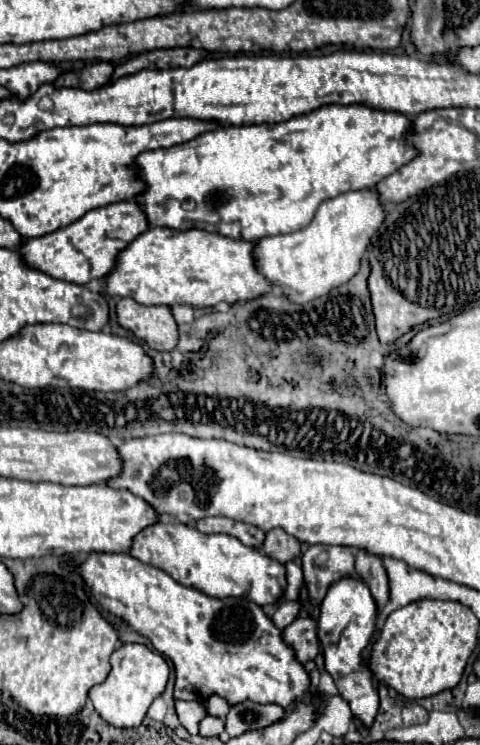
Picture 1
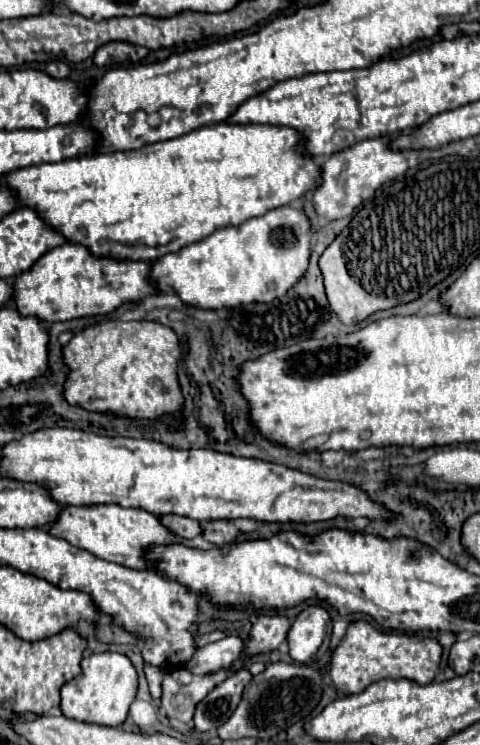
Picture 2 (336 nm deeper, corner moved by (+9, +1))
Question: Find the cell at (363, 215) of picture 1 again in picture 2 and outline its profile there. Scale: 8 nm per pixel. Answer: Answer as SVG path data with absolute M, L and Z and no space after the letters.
M283 206L269 210L263 216L249 218L241 226L227 226L219 228L211 236L193 242L177 252L165 254L163 258L155 260L151 278L157 280L157 290L161 294L169 294L173 290L185 304L203 308L203 310L219 310L219 308L231 308L239 304L253 304L253 302L273 302L275 298L281 298L307 274L309 258L311 258L311 220L301 208Z

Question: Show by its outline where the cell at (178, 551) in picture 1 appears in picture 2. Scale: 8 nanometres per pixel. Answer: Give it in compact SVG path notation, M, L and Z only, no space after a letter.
M117 504L65 506L59 520L51 526L51 534L65 538L69 544L83 548L101 560L135 570L151 570L151 562L143 558L143 550L147 550L147 546L159 546L159 542L181 542L181 538L171 534L171 530L167 530L167 526L163 526L155 514L123 508Z

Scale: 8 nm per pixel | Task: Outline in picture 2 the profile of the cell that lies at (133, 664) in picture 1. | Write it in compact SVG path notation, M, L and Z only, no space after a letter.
M103 652L89 654L81 662L81 674L61 688L61 710L67 718L91 722L99 726L119 726L129 714L129 706L137 696L137 670L125 654Z

